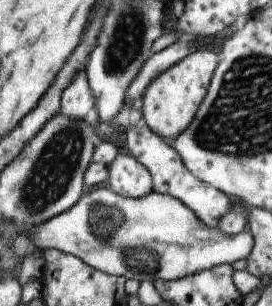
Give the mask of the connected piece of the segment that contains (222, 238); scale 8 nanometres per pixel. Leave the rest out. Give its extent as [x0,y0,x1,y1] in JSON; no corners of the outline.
[28,188,254,282]

